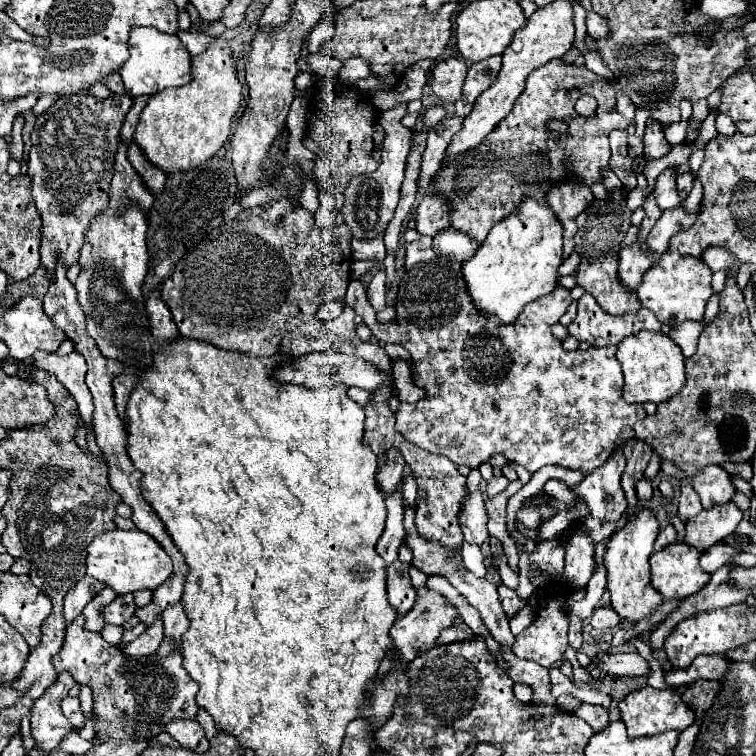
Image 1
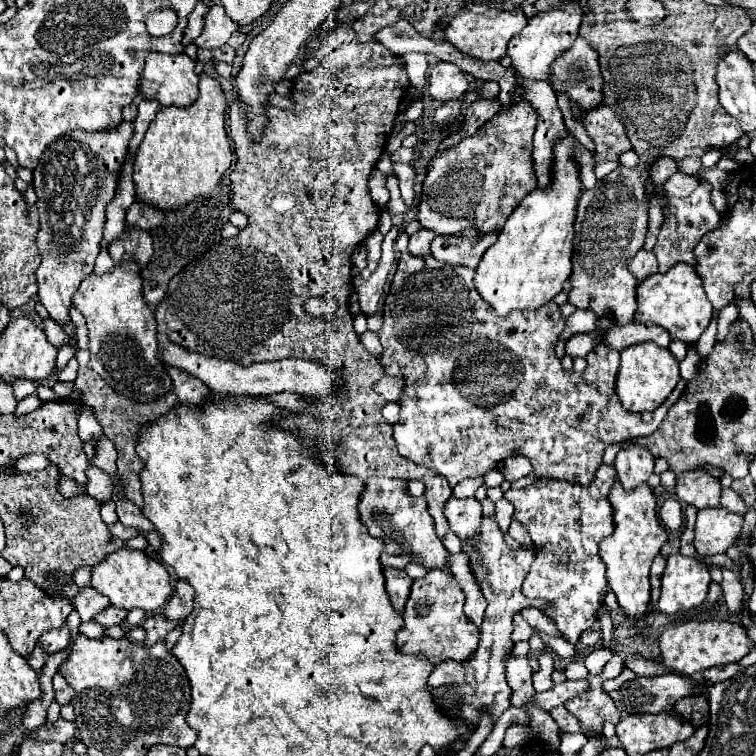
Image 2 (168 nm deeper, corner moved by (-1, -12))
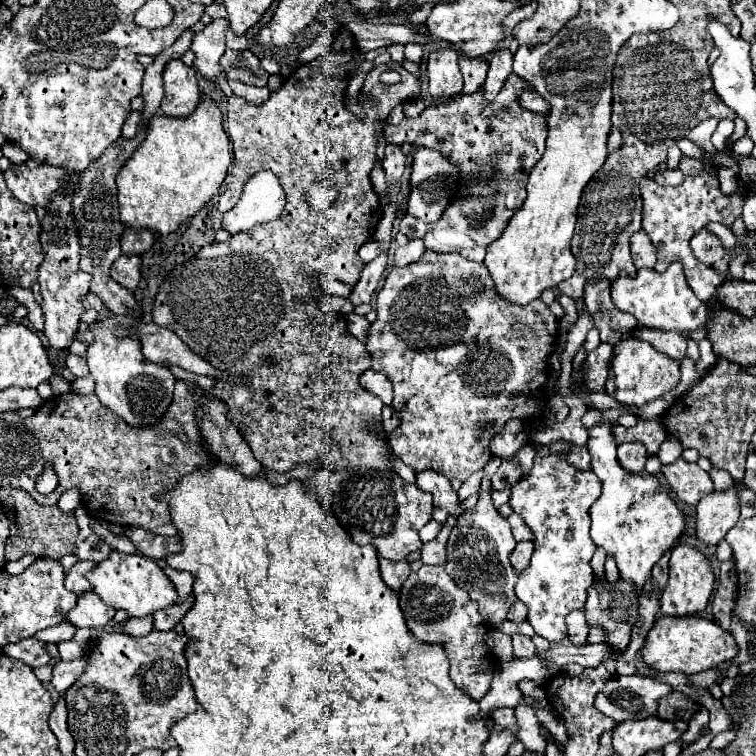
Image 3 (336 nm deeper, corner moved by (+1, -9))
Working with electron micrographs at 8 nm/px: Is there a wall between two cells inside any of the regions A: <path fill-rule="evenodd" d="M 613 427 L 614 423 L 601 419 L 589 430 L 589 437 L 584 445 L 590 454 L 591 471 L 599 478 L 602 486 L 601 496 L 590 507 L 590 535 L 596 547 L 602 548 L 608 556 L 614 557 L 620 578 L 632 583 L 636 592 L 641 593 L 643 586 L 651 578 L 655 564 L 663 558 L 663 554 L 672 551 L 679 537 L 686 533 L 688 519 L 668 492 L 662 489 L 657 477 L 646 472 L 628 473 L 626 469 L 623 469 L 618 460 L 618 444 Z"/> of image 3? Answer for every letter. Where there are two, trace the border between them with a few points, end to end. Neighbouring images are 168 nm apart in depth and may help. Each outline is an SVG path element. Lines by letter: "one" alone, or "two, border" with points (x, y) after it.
A: one

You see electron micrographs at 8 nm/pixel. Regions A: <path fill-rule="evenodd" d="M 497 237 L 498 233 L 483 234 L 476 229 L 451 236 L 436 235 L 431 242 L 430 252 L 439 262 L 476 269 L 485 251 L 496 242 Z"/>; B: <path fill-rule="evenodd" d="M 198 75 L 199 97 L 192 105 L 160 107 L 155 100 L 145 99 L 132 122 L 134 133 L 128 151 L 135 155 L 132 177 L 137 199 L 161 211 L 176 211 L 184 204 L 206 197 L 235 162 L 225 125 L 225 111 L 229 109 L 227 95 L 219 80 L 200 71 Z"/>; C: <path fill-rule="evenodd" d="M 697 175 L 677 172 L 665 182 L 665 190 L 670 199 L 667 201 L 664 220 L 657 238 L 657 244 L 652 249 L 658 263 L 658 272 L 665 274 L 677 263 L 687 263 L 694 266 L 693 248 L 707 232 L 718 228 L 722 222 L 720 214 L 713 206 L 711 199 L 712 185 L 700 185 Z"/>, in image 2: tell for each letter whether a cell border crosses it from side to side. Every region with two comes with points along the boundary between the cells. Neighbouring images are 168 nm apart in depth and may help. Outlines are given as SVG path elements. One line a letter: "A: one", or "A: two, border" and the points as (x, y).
A: one
B: two, border (160, 107), (149, 123), (135, 153)
C: two, border (699, 185), (686, 196), (670, 197)

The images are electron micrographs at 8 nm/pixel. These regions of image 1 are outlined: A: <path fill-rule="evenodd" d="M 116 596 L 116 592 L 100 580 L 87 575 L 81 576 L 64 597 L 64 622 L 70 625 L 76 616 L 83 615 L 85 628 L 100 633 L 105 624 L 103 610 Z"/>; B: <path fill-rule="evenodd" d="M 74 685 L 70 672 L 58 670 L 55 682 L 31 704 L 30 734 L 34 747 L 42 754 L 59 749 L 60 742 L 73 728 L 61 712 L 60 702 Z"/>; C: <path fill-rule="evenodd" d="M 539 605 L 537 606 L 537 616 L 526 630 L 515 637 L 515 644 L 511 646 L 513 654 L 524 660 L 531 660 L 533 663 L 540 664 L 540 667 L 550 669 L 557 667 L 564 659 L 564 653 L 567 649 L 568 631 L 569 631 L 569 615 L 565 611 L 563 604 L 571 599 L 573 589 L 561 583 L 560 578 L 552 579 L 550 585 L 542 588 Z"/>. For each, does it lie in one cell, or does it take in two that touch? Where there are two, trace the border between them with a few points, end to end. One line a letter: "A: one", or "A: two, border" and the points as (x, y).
A: two, border (105, 586), (84, 605), (81, 609), (81, 614)
B: one
C: one

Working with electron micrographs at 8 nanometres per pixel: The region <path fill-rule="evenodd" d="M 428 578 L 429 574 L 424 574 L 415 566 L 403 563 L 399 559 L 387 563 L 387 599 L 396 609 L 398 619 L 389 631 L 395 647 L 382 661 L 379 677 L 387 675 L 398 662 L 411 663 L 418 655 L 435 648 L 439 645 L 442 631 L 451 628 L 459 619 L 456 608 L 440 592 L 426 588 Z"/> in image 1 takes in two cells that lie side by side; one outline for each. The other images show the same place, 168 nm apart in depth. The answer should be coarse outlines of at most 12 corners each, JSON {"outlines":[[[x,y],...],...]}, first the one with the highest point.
{"outlines":[[[387,563],[387,599],[398,617],[416,603],[410,565]],[[410,565],[416,603],[389,631],[379,677],[439,645],[459,619],[429,574]]]}

